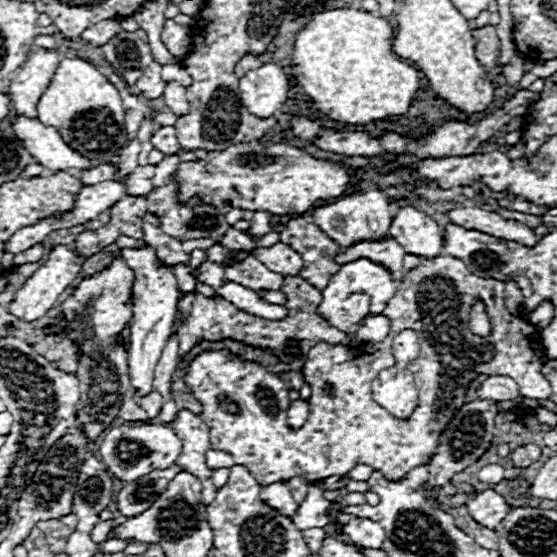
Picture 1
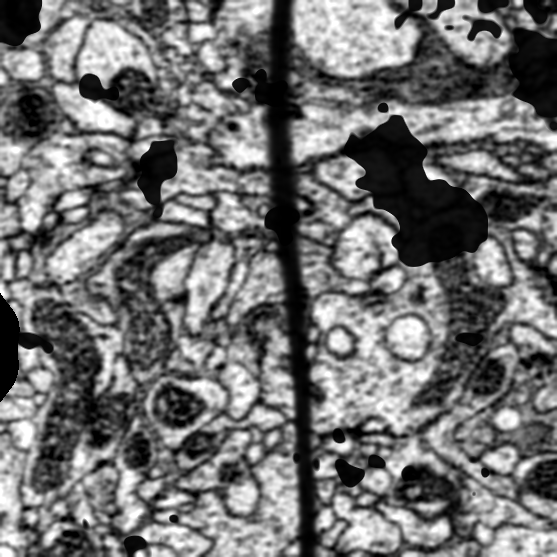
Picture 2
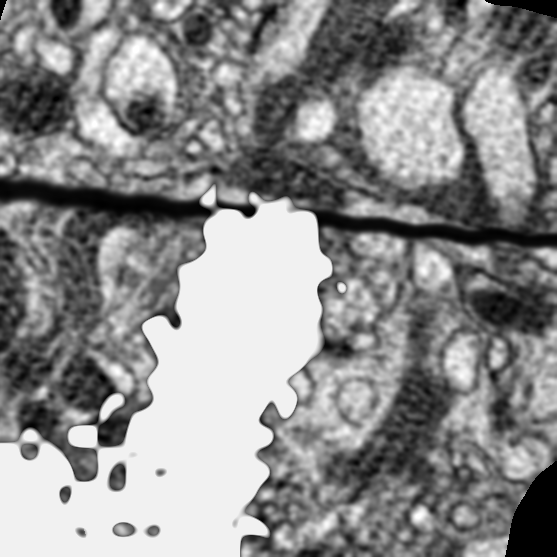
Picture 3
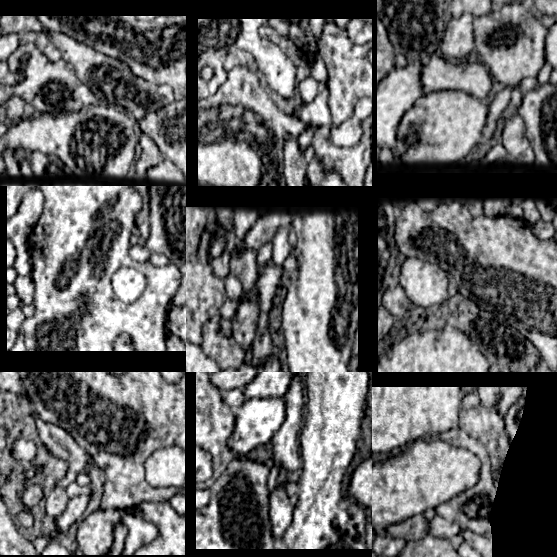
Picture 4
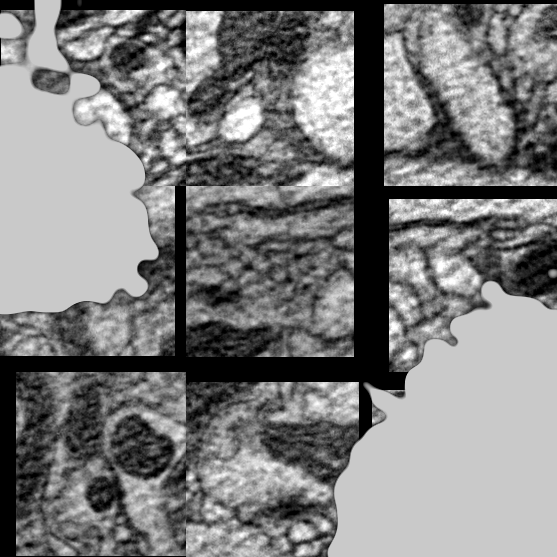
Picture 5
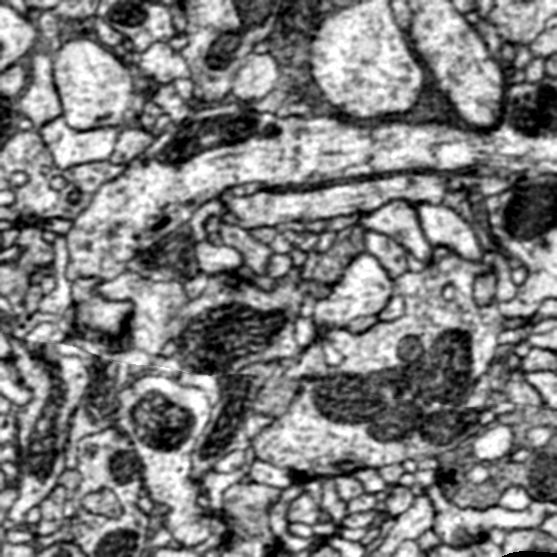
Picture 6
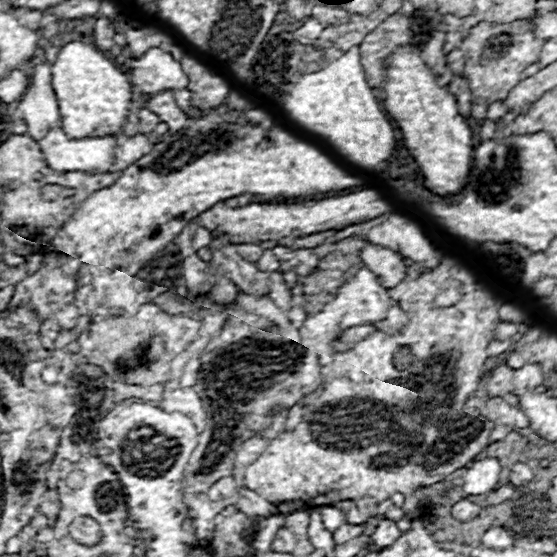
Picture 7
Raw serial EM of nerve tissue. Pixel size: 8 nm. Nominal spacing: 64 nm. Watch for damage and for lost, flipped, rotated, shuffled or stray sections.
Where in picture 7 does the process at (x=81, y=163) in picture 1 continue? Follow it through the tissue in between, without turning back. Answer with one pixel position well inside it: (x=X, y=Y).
(x=97, y=155)

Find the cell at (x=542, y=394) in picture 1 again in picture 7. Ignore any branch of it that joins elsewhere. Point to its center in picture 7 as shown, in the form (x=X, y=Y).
(x=391, y=434)

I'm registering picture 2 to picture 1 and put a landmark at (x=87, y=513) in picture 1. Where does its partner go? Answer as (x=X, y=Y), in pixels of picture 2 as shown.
(x=135, y=470)

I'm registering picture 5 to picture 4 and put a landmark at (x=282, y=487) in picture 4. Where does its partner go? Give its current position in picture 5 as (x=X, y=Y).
(x=511, y=233)

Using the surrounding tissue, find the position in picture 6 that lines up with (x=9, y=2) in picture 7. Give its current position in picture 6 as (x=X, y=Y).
(x=8, y=2)

